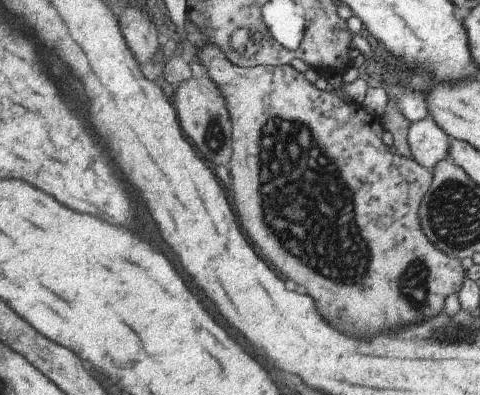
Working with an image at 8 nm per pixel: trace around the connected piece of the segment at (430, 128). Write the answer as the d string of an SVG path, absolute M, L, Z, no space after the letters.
M432 118L411 122L407 130L412 158L427 169L449 158L449 140L450 137Z

